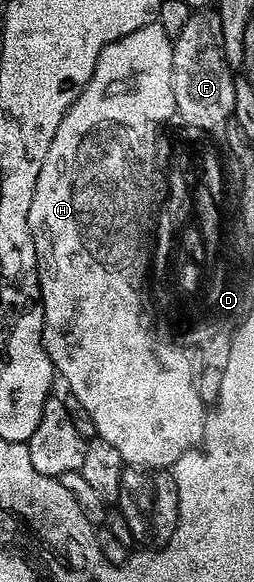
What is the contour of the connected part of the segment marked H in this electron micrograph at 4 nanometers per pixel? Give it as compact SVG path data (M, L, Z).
M158 21L150 22L148 26L142 26L137 28L137 32L129 32L129 36L121 36L117 40L113 40L105 47L103 51L97 56L97 64L93 68L93 76L89 80L89 84L85 84L85 88L81 92L81 96L77 96L77 100L65 113L63 113L63 119L61 124L57 128L57 132L53 136L53 144L49 144L49 152L45 152L45 160L41 164L41 172L37 176L37 184L35 185L35 191L33 192L33 200L29 204L29 216L27 217L27 223L29 224L29 232L33 236L33 248L35 249L35 255L37 256L37 268L39 269L39 291L43 297L43 347L47 349L47 355L51 358L51 363L54 364L57 371L58 377L63 378L67 381L67 386L71 389L71 394L76 398L77 401L83 405L85 413L91 417L91 422L95 425L95 434L100 439L108 442L109 445L117 448L120 455L122 456L124 463L131 468L142 468L144 471L166 471L171 468L175 461L182 456L186 450L194 451L196 447L204 441L203 438L203 398L199 393L201 392L199 386L191 385L190 375L185 371L182 365L182 359L177 357L176 354L170 353L171 363L162 364L159 362L159 353L153 352L153 345L151 339L148 338L147 331L142 331L140 328L144 326L143 316L145 315L139 308L137 308L137 266L135 270L131 268L131 260L133 260L133 254L131 252L131 186L139 186L139 176L143 176L143 168L147 162L153 162L155 160L155 153L153 148L159 138L155 133L155 125L160 119L166 118L167 114L171 113L171 85L173 85L173 38L165 32L165 28L161 28Z

